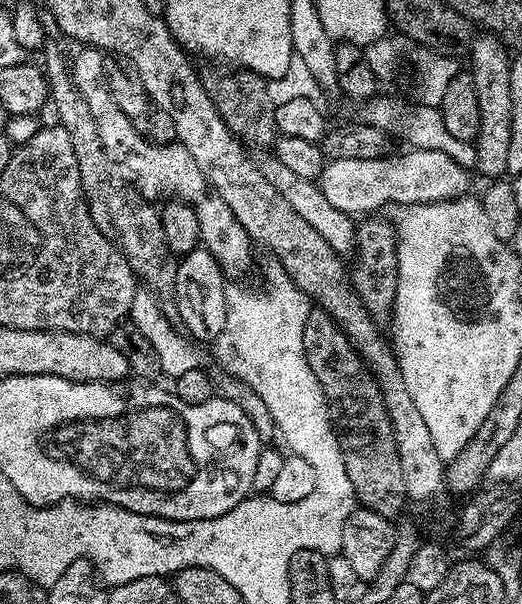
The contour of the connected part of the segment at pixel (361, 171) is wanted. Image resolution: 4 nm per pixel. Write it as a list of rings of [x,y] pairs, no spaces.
[[[411,148],[405,151],[399,156],[391,154],[373,160],[329,160],[317,185],[329,204],[352,216],[376,213],[387,204],[443,202],[447,201],[447,194],[459,198],[468,193],[470,173],[451,156],[438,150]]]

